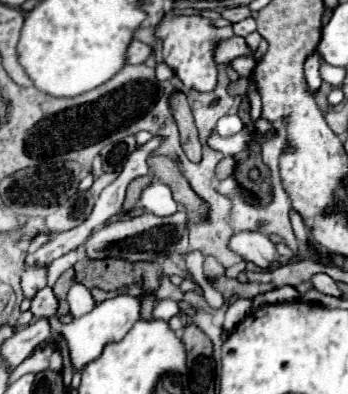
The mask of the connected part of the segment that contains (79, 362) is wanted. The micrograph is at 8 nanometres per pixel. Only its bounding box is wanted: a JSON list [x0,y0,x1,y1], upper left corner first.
[48,294,140,372]

